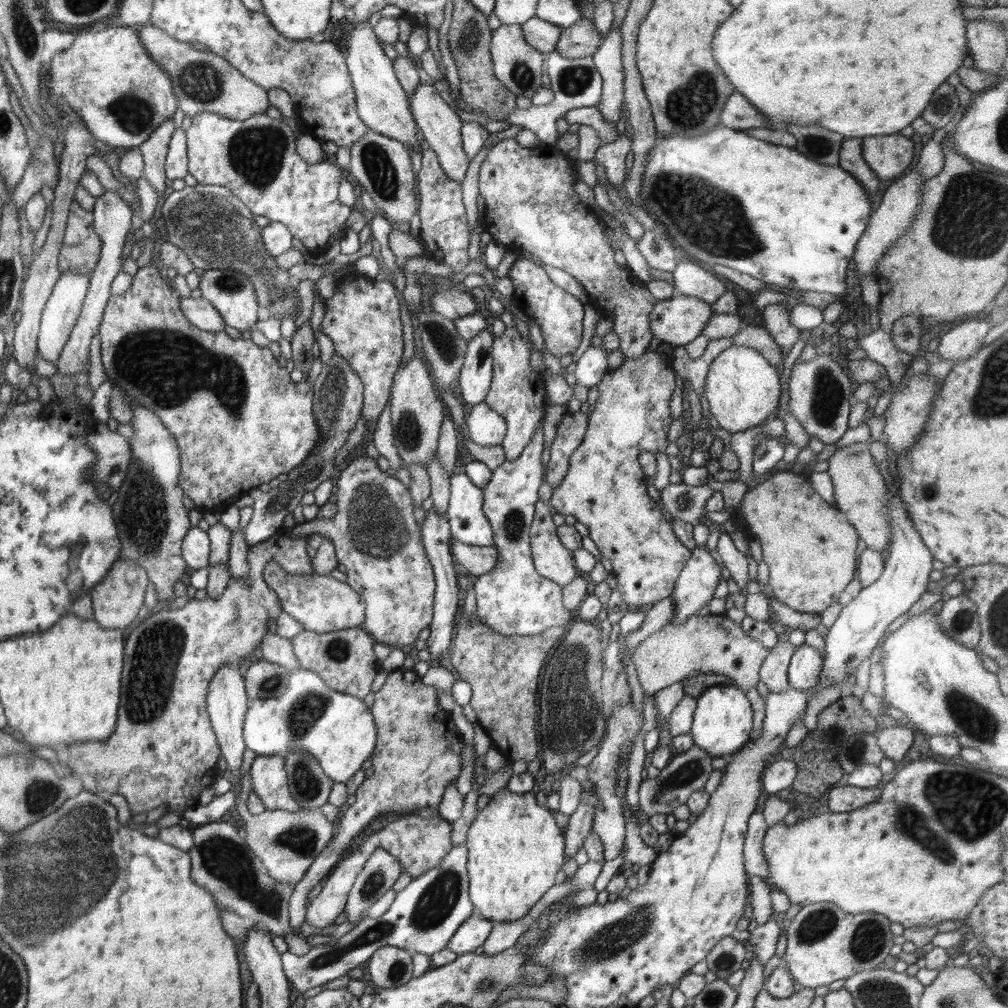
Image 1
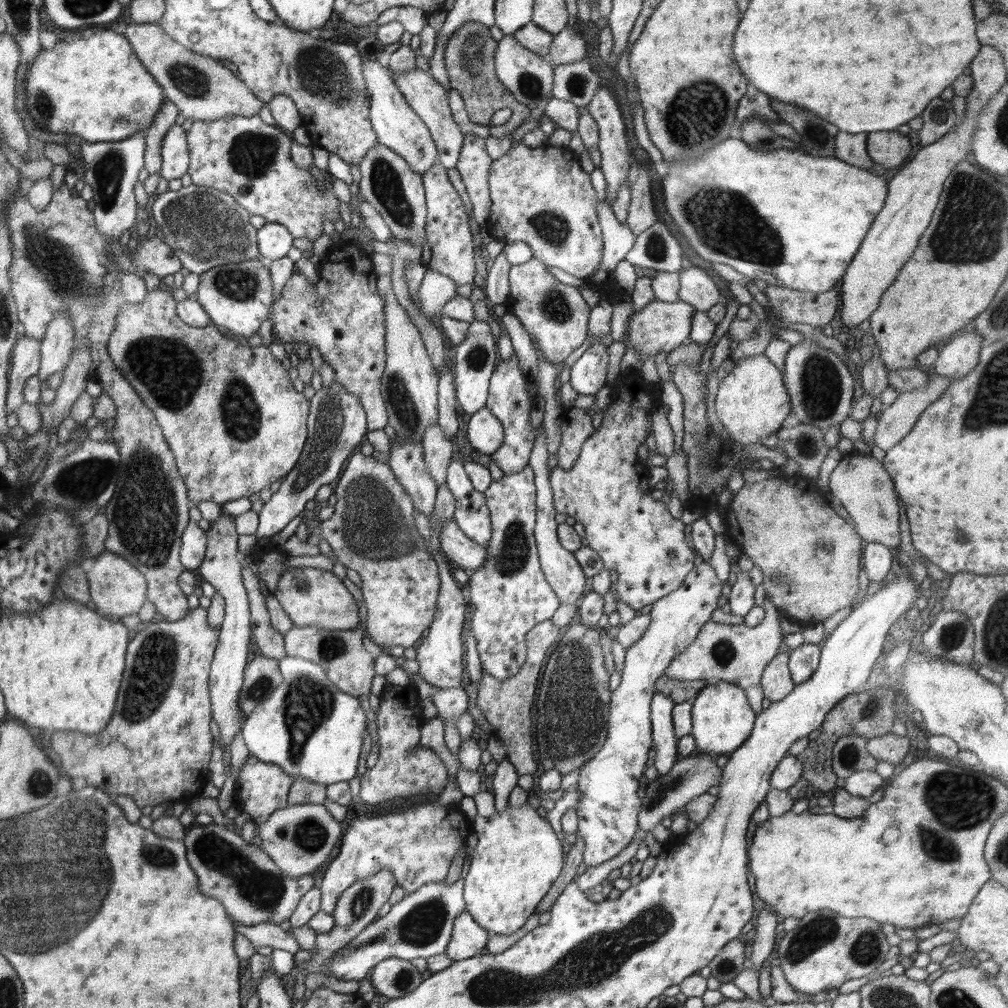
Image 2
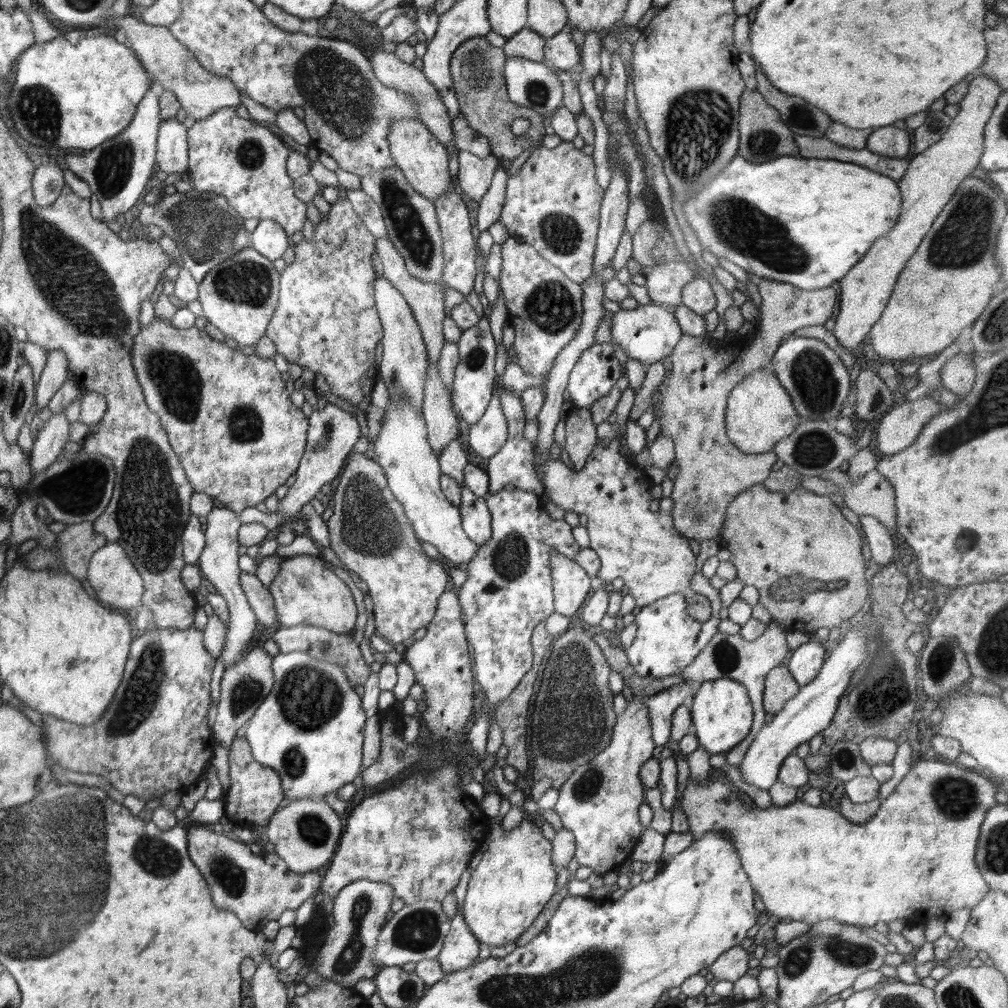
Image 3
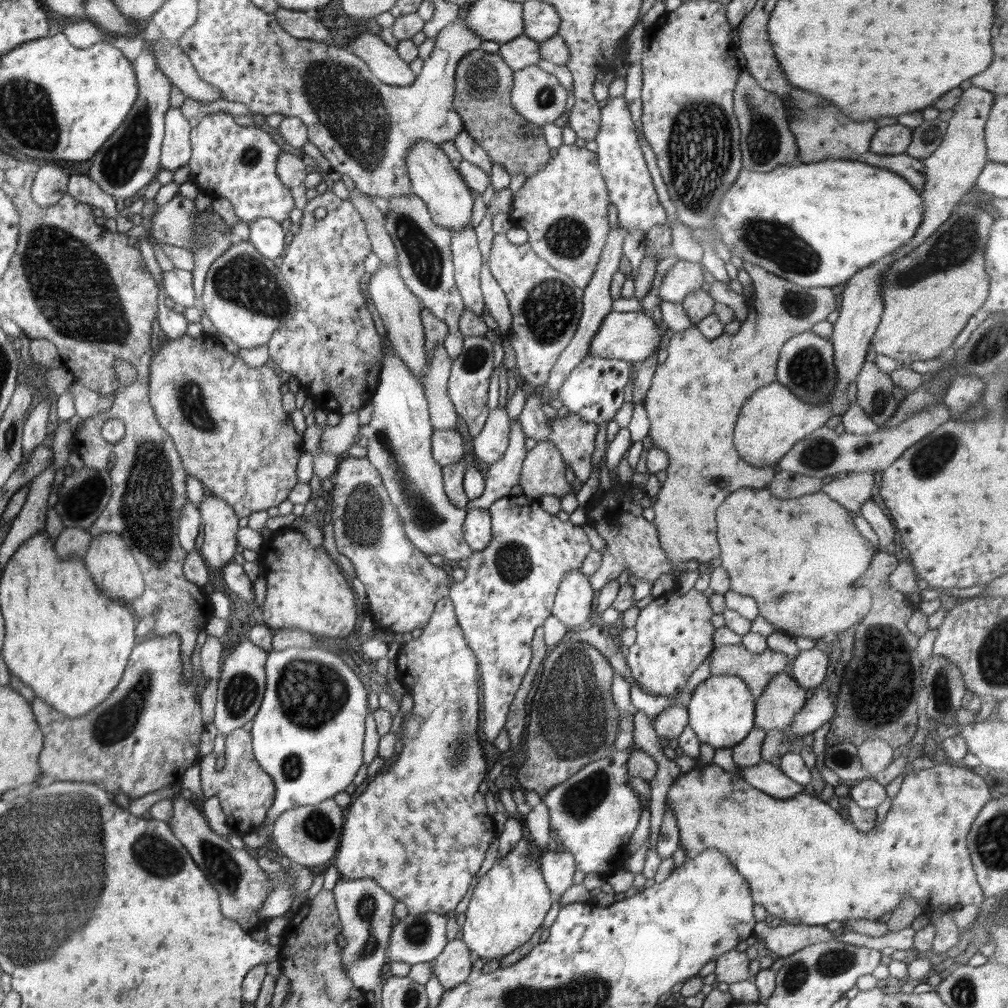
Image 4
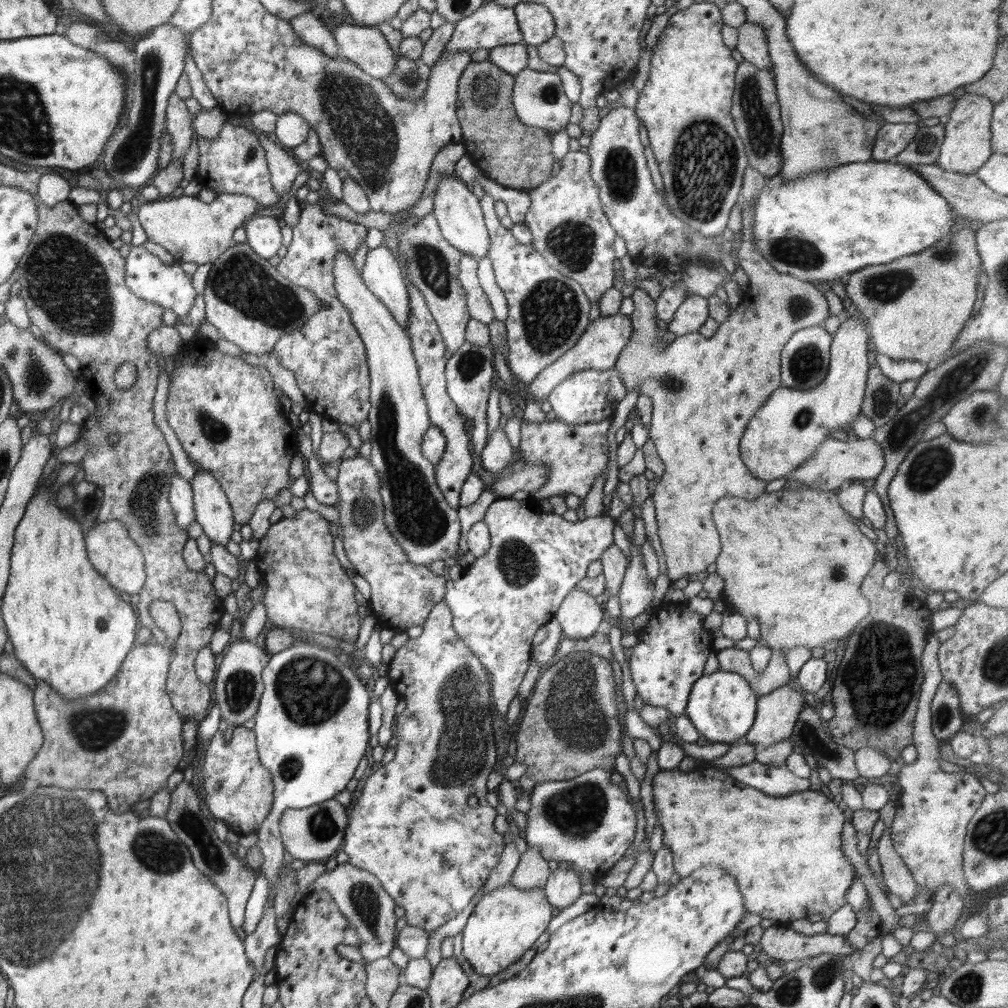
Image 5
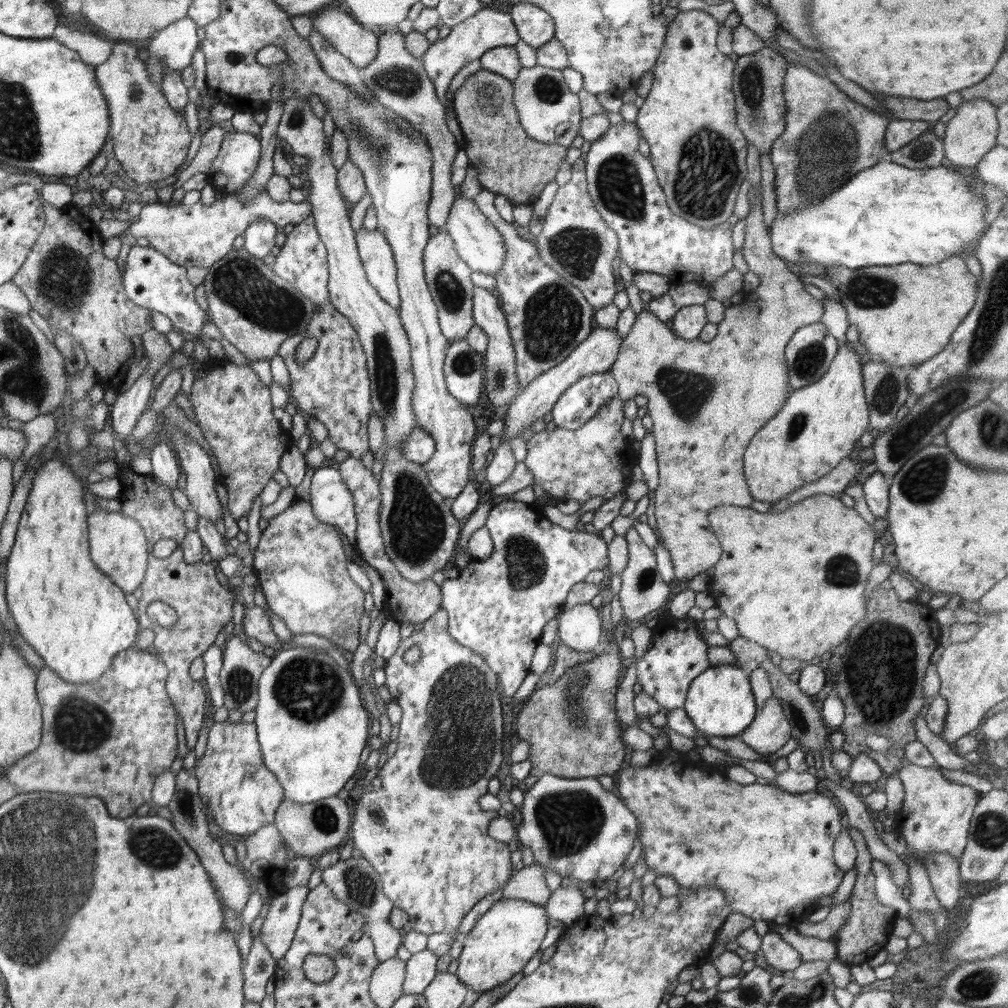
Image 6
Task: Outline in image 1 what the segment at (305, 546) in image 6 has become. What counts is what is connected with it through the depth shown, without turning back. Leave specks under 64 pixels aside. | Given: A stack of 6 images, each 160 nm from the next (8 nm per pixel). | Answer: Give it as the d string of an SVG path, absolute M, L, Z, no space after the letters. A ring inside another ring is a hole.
M274 560L270 561L264 567L263 579L266 581L266 584L278 595L278 598L281 600L283 611L300 622L306 630L322 634L332 632L333 630L359 627L364 622L364 599L362 599L355 590L352 590L346 581L338 581L331 575L323 575L320 573L305 575L288 574Z

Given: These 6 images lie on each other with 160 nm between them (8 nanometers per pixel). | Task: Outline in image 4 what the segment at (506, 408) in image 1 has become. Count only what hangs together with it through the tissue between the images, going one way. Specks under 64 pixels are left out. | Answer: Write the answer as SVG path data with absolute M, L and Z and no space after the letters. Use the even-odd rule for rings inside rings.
M512 420L508 449L502 458L491 464L485 479L484 492L468 502L467 510L488 509L496 500L510 495L510 489L519 484L519 476L526 458L525 435L519 420Z

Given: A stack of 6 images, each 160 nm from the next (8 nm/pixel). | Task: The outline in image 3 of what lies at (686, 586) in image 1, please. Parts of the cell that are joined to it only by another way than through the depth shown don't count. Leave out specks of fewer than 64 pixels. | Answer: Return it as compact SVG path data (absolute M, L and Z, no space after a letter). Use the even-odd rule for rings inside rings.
M695 573L690 588L698 594L703 594L711 602L711 617L705 622L697 621L688 615L684 596L679 595L659 598L635 612L633 622L637 624L637 636L625 653L638 676L660 679L682 674L718 632L718 623L721 620L718 614L721 609L719 590L712 587L709 578L702 573ZM629 692L626 694L626 711L617 717L608 746L590 762L574 770L568 780L559 787L559 797L553 806L554 812L560 816L563 828L574 835L578 864L588 866L592 872L602 876L620 868L632 856L638 845L644 830L638 818L638 806L646 802L646 788L641 783L640 769L650 757L659 755L652 738L651 722L645 705L646 696L630 695Z

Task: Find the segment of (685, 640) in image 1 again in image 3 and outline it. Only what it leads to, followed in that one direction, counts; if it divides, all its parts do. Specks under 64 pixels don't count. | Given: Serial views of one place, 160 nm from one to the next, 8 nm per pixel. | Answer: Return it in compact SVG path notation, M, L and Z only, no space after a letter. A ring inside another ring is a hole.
M772 619L766 627L766 632L756 637L756 640L744 640L740 633L728 635L718 631L700 654L683 670L684 678L694 681L697 685L704 681L711 681L721 678L731 678L746 687L750 702L753 706L753 723L748 736L741 740L734 748L725 753L726 762L730 766L739 766L746 751L750 748L751 742L757 737L758 731L766 723L766 712L763 707L763 690L765 687L766 675L777 666L782 664L788 651L787 629L775 619Z

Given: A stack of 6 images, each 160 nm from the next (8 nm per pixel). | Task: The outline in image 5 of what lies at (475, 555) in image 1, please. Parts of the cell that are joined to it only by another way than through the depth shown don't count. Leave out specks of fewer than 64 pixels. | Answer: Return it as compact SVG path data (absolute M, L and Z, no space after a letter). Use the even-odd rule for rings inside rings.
M337 253L333 262L335 291L338 300L350 313L354 328L359 332L365 346L370 378L370 405L368 420L371 424L369 460L380 477L380 494L384 504L384 522L392 538L402 547L408 560L418 566L429 567L436 560L446 560L457 556L458 542L462 531L458 512L445 502L435 477L435 465L422 452L422 440L430 428L428 406L420 387L417 362L407 331L400 326L390 310L364 284L361 274L356 271L352 257L348 253Z

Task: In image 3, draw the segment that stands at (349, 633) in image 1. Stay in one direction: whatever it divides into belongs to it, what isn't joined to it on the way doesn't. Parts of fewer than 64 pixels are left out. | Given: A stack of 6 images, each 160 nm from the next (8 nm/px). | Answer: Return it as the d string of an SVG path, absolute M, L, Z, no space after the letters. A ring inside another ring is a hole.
M280 626L271 639L278 645L281 654L298 651L308 654L316 660L333 662L335 665L338 665L347 676L352 688L363 685L372 671L369 665L365 663L360 645L354 641L351 634L336 634L328 629L318 628L317 626Z

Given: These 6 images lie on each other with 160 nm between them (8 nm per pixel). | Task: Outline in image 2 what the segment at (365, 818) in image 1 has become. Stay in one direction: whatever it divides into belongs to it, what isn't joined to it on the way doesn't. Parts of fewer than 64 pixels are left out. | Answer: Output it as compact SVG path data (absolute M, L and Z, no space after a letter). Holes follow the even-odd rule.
M386 685L380 695L377 733L380 745L376 764L361 776L359 798L366 804L379 804L392 798L416 794L442 794L447 784L447 766L430 748L420 744L420 725L423 723L421 700L411 685Z

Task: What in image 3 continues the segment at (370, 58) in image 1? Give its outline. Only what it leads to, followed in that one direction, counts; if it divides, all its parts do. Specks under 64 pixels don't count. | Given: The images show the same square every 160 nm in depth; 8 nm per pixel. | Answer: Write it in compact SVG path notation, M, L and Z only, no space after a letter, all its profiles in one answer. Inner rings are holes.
M397 118L393 120L387 141L396 166L404 174L408 184L422 196L434 201L450 188L455 188L456 179L450 178L450 172L448 172L449 154L445 146L420 119Z

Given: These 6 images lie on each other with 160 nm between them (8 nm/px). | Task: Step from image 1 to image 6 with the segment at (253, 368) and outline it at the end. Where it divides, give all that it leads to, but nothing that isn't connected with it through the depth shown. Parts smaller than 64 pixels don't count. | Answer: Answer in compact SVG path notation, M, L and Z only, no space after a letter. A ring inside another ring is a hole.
M227 359L216 361L206 378L194 380L190 399L188 399L198 419L204 438L220 466L220 482L228 491L228 508L236 521L248 516L254 500L259 496L264 485L278 472L281 456L294 446L292 436L273 415L273 405L269 388L264 386L260 378L247 366L238 366Z

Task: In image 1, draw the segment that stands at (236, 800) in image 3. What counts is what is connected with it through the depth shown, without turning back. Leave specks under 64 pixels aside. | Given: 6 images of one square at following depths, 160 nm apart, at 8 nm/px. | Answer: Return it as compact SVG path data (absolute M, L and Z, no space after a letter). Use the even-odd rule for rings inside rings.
M256 755L250 770L252 789L268 810L287 810L290 812L304 809L291 797L285 759L272 756Z

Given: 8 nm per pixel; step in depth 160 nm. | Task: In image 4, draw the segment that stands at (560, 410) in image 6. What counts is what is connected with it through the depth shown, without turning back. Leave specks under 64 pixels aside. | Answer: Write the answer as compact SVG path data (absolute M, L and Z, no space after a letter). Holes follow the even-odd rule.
M588 354L580 365L570 371L564 384L560 386L560 399L569 413L579 415L582 420L599 426L614 420L618 409L624 404L624 388L629 381L631 363L617 358L600 358Z

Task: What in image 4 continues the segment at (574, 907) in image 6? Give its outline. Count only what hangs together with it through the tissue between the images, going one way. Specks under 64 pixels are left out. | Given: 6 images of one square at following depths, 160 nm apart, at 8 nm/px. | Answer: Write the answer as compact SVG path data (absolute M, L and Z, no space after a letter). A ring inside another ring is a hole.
M564 848L547 851L540 855L542 875L550 893L555 898L562 895L573 885L575 859L571 852Z

